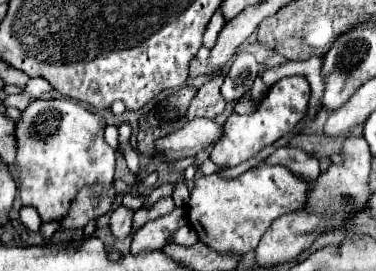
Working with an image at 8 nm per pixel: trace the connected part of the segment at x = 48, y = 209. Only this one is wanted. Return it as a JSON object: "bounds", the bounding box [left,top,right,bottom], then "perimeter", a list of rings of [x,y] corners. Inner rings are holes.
{"bounds":[16,99,116,223],"perimeter":[[[72,99],[32,101],[16,123],[16,163],[22,205],[36,207],[42,223],[60,221],[68,215],[82,187],[114,183],[116,151],[104,141],[106,121]]]}

